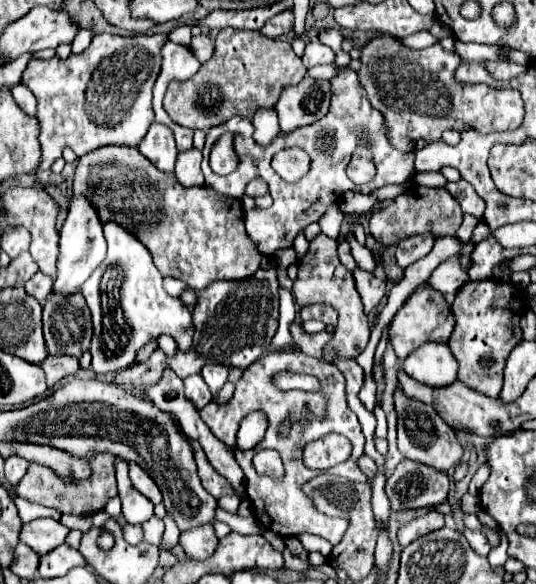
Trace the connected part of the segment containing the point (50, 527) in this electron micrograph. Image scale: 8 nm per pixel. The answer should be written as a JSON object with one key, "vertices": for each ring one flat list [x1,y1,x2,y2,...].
{"vertices":[[39,518,29,524,23,524,21,530,21,542,33,548,39,556,45,556,47,552,55,550,65,542,69,534,69,528,63,526,59,520,53,518]]}

